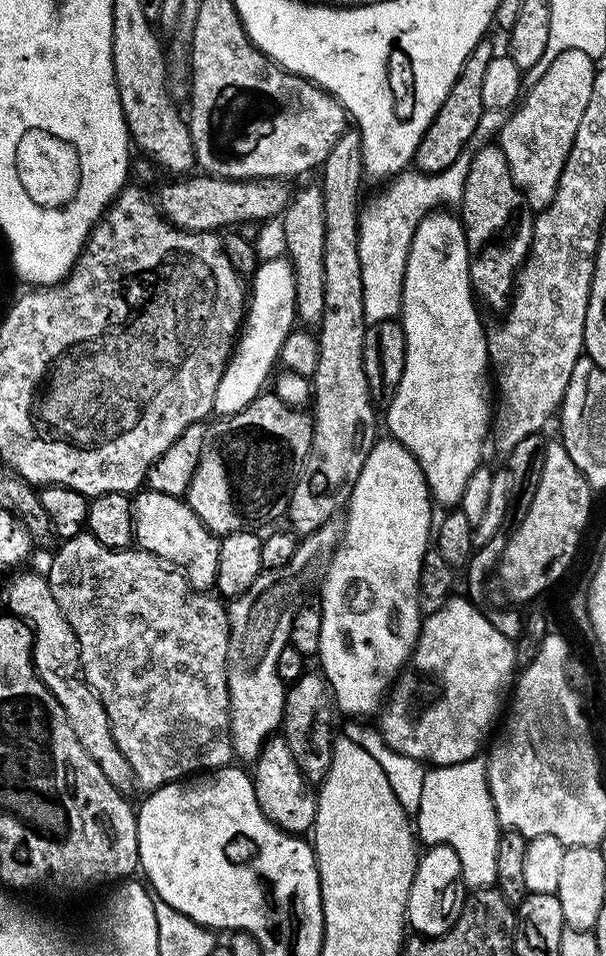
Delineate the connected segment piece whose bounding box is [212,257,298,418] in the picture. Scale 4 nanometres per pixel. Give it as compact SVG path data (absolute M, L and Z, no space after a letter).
M271 257L267 261L262 265L259 263L255 269L257 272L253 282L250 282L251 296L246 304L246 315L214 394L212 412L220 418L242 411L256 396L261 395L263 388L260 387L269 383L274 372L272 366L277 365L283 343L298 320L292 263L285 257Z

